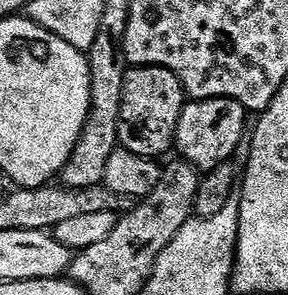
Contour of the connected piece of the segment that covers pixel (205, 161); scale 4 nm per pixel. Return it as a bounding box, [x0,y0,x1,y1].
[175,98,249,172]

